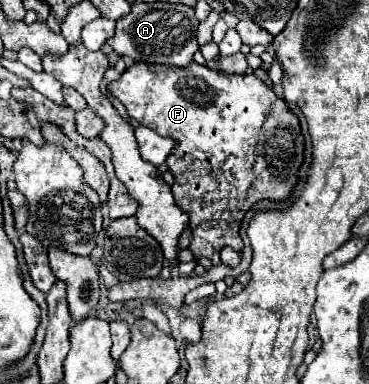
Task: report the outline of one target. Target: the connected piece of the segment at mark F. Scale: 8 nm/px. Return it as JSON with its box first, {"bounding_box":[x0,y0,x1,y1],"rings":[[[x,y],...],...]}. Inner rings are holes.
{"bounding_box":[108,63,304,265],"rings":[[[134,63],[132,67],[128,67],[122,77],[118,81],[112,81],[108,83],[108,91],[126,107],[128,115],[132,119],[136,119],[140,125],[146,125],[150,129],[154,129],[158,135],[162,137],[172,137],[176,141],[176,147],[172,149],[170,157],[168,157],[168,169],[172,171],[172,175],[176,177],[176,185],[172,185],[172,193],[174,193],[174,201],[176,205],[190,217],[188,219],[188,229],[192,231],[192,239],[190,239],[190,245],[188,249],[192,251],[194,259],[202,259],[202,257],[208,257],[214,265],[220,263],[220,249],[224,245],[236,249],[236,251],[242,251],[242,239],[240,239],[240,223],[242,223],[242,217],[246,215],[246,211],[258,203],[260,199],[270,199],[270,201],[284,201],[286,197],[292,195],[294,191],[294,185],[298,181],[298,171],[300,171],[300,165],[304,163],[304,139],[302,139],[302,131],[300,131],[300,121],[298,117],[290,111],[286,111],[286,101],[282,97],[278,97],[264,81],[260,81],[258,77],[254,75],[224,75],[224,73],[218,73],[218,71],[212,71],[210,67],[206,65],[198,65],[198,63],[190,63],[186,67],[172,67],[172,65],[146,65],[146,63]],[[216,173],[216,185],[208,185],[208,177],[212,179],[212,175]]]}

